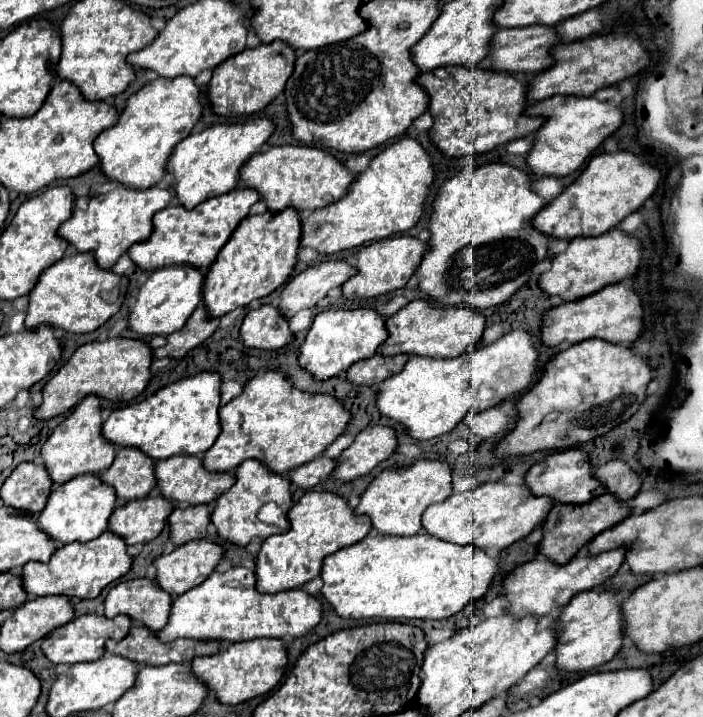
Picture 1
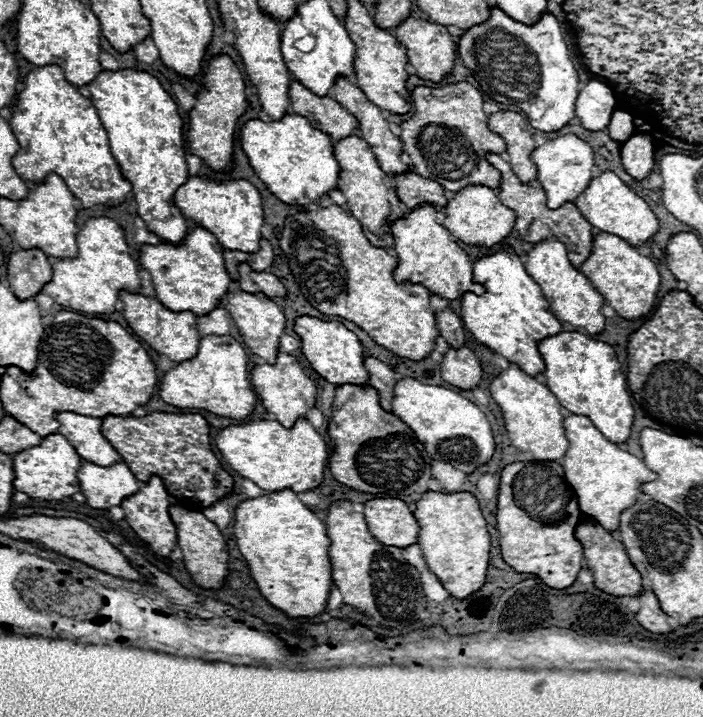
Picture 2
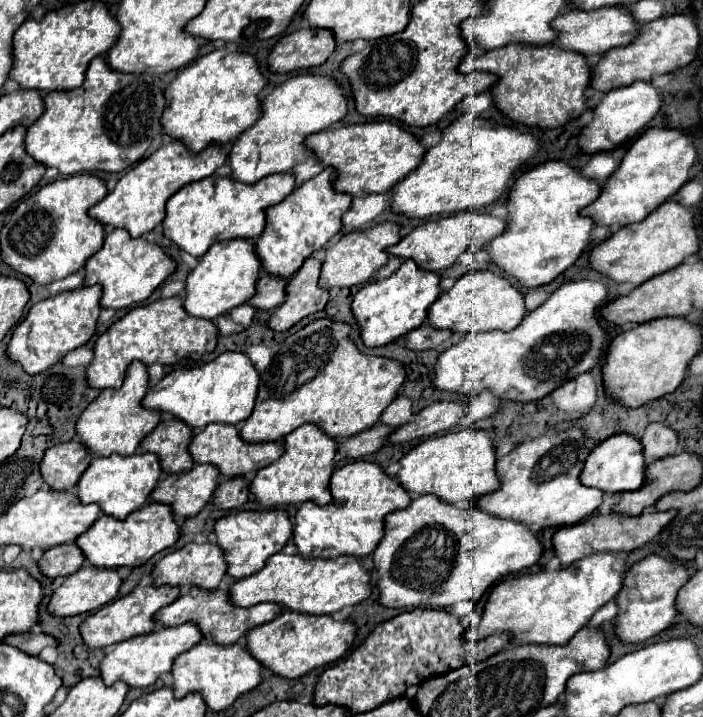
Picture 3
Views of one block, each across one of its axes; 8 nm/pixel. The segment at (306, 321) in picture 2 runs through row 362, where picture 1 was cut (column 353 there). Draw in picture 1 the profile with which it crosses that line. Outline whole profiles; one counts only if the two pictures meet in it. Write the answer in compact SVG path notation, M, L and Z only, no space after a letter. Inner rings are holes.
M372 308L356 310L326 310L314 318L314 324L308 330L306 340L300 346L298 364L308 370L314 380L328 380L346 372L354 362L366 360L376 354L380 344L386 340L388 332L384 326L386 318L376 314Z

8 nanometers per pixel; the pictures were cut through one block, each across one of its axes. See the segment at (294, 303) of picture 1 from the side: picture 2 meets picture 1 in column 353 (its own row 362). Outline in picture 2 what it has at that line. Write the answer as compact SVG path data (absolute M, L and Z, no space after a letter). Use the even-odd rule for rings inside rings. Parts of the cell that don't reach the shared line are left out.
M224 250L225 266L232 280L228 294L224 296L224 304L226 304L226 310L230 312L232 320L236 322L236 326L238 326L242 338L244 338L244 344L248 346L248 350L252 354L264 358L268 364L276 364L276 354L280 350L280 336L284 334L284 328L286 328L286 316L282 312L282 308L274 300L270 300L268 296L248 294L248 292L240 290L237 267L243 261L247 261L248 256L249 254L244 252Z

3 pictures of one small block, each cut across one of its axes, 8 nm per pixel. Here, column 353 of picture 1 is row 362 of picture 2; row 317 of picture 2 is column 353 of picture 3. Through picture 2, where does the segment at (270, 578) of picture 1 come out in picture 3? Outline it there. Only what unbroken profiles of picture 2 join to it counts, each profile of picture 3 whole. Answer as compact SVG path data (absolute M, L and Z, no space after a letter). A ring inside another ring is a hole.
M354 460L342 468L338 468L332 474L330 480L330 492L332 492L332 502L326 506L318 506L318 504L300 504L298 514L294 516L294 544L298 546L298 554L306 556L306 558L334 558L340 554L352 554L358 558L364 558L368 554L374 552L374 548L378 546L378 540L382 540L382 520L386 518L386 514L406 508L412 502L410 492L406 492L406 488L402 488L398 484L398 480L394 480L392 476L388 476L376 462L364 462L364 460Z

